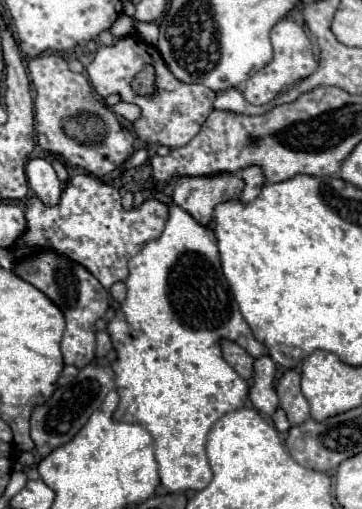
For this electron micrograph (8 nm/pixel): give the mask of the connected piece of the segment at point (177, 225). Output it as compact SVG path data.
M156 189L138 191L134 195L134 207L140 207L146 199L153 197L162 197L162 201L166 201L170 207L164 233L158 239L146 243L144 249L130 259L130 273L126 279L128 295L106 327L106 333L110 335L116 349L116 361L110 365L116 373L114 381L118 391L118 409L114 413L114 419L146 425L152 433L158 473L162 481L158 489L160 493L200 491L202 487L206 487L206 483L210 483L212 475L206 459L206 435L210 427L222 415L226 415L226 411L244 407L248 395L248 383L222 359L220 341L240 339L240 345L254 359L266 355L268 351L260 341L254 339L248 323L240 315L234 295L222 275L214 231L200 225L190 213L186 213L170 197Z

